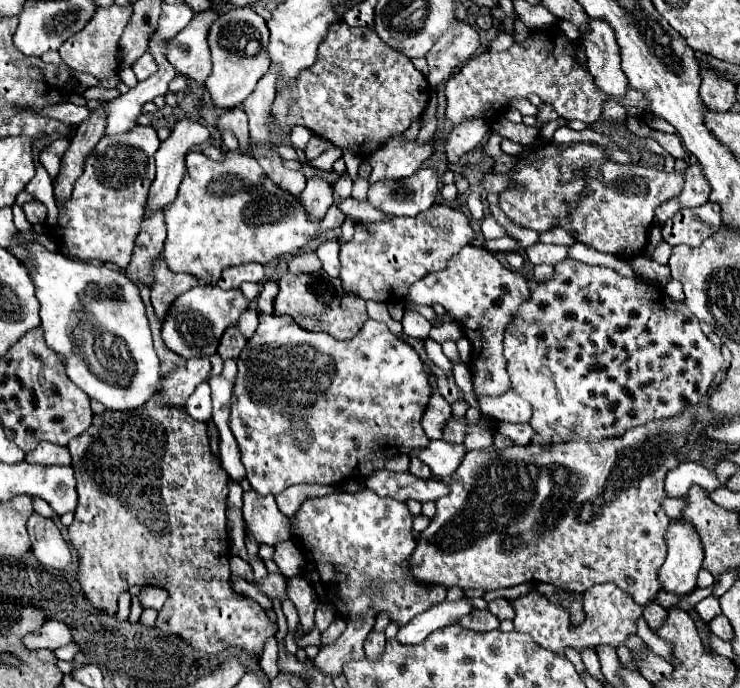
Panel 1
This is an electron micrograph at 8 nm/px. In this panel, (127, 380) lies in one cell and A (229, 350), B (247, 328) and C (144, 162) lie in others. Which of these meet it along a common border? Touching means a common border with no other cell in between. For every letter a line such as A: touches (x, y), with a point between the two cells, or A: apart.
A: apart
B: apart
C: touches (79, 259)

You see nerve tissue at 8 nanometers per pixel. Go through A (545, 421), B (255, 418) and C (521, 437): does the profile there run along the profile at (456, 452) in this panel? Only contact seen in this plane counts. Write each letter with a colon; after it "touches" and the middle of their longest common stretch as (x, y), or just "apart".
A: apart
B: touches (418, 447)
C: apart

